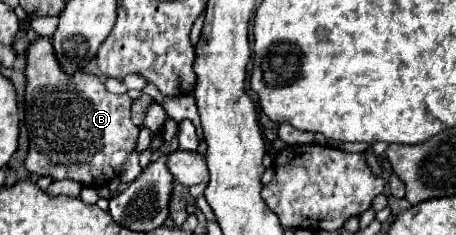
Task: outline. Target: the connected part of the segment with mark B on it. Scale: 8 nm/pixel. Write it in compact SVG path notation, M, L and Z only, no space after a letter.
M38 37L34 41L34 45L30 43L28 47L28 59L26 59L26 95L24 95L24 107L28 109L26 113L26 125L28 125L28 135L30 135L30 149L28 149L28 155L24 159L24 167L34 173L34 175L46 175L46 177L52 177L54 181L60 181L60 179L70 179L70 181L76 181L80 185L86 185L86 187L98 187L98 185L104 185L108 183L110 179L118 177L124 163L126 163L126 157L136 149L136 141L138 141L138 127L130 121L130 97L128 95L112 95L106 91L104 83L96 77L96 75L88 75L88 73L76 73L74 77L66 75L56 57L54 57L54 51L52 51L52 43L50 39L46 37Z

